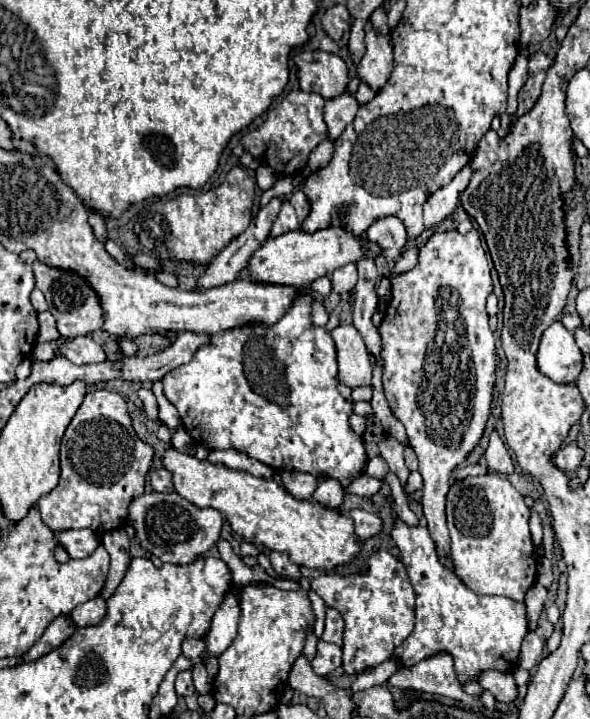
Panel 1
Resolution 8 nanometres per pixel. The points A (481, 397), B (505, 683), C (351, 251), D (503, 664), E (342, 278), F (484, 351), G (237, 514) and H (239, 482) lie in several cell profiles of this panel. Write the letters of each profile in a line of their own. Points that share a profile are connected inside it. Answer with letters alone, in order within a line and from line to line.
A F
B
C
D
E
G H

